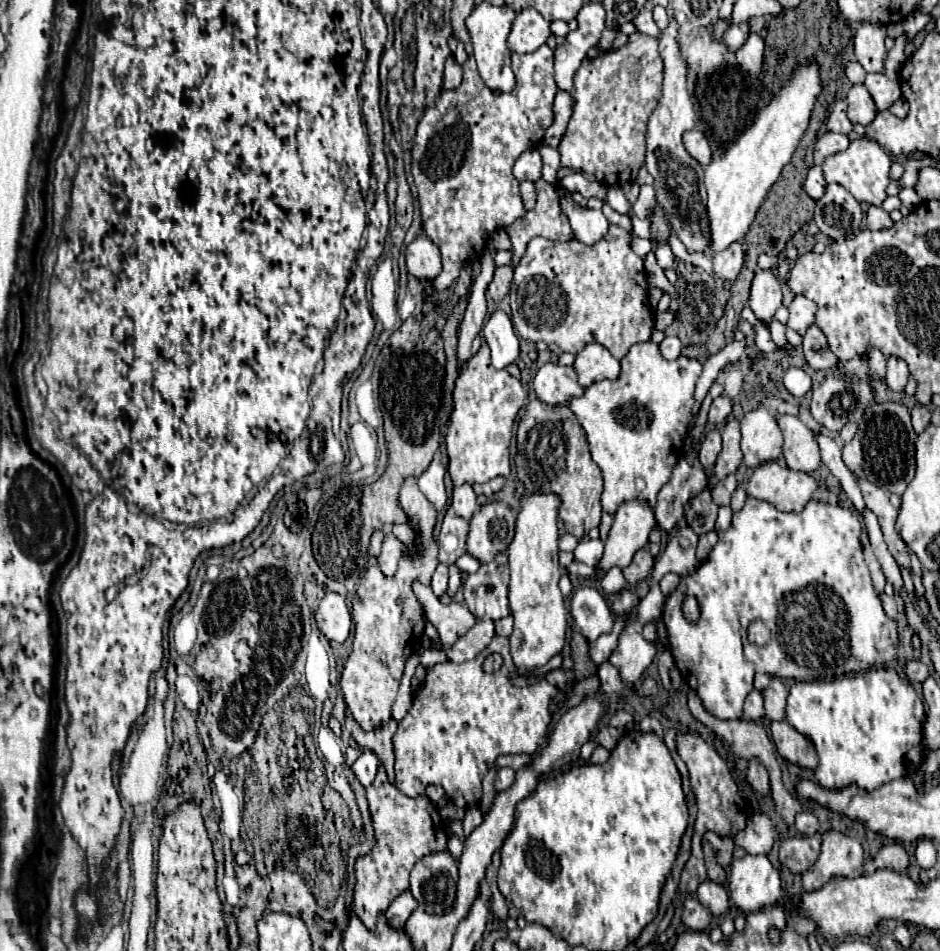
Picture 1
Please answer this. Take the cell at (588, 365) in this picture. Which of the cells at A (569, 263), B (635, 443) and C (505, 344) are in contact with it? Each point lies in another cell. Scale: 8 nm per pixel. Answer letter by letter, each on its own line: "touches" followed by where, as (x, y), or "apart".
A: touches (603, 346)
B: touches (608, 379)
C: apart

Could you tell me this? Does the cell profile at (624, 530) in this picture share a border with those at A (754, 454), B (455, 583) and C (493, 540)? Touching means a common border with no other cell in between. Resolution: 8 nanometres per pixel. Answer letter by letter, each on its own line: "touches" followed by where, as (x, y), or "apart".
A: apart
B: apart
C: apart

